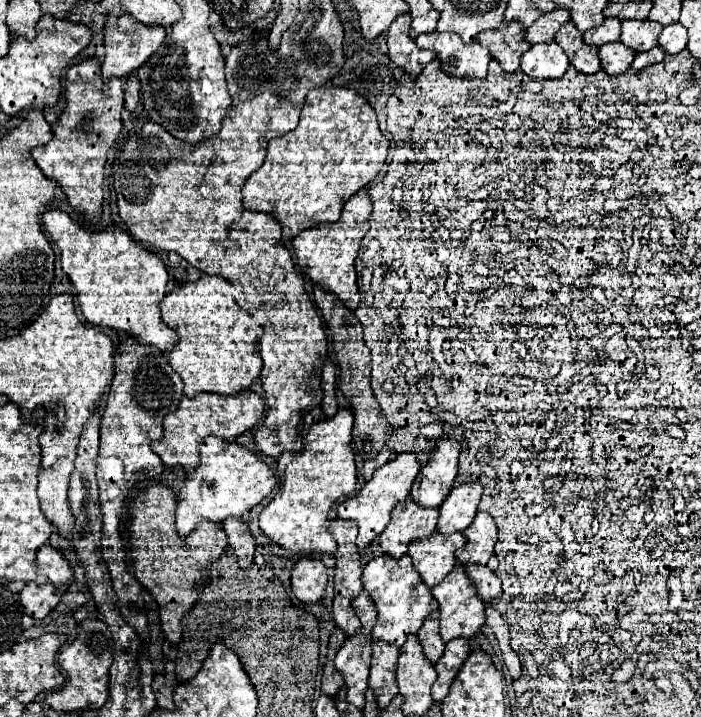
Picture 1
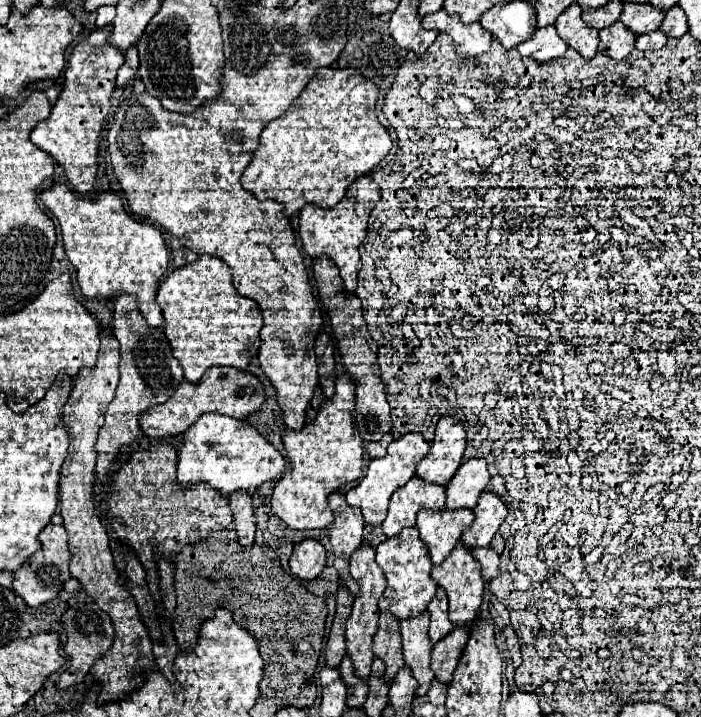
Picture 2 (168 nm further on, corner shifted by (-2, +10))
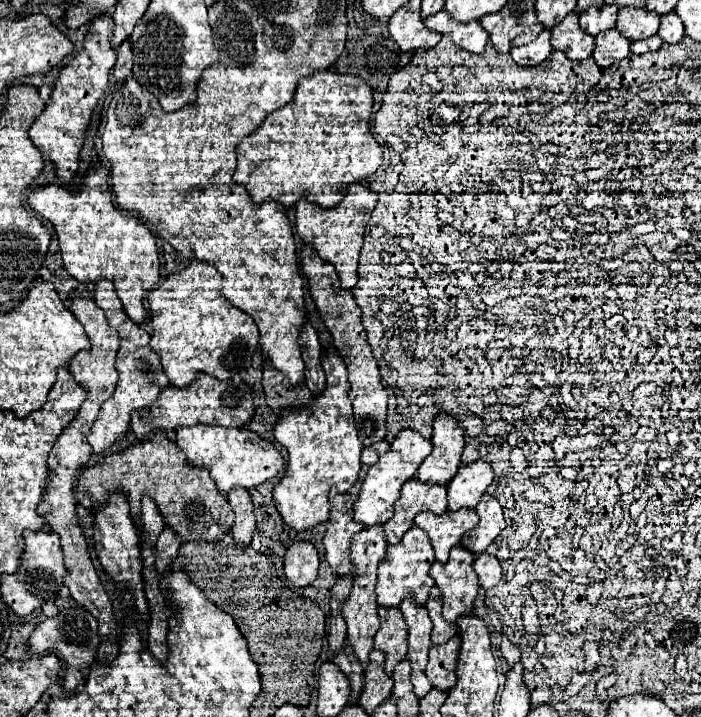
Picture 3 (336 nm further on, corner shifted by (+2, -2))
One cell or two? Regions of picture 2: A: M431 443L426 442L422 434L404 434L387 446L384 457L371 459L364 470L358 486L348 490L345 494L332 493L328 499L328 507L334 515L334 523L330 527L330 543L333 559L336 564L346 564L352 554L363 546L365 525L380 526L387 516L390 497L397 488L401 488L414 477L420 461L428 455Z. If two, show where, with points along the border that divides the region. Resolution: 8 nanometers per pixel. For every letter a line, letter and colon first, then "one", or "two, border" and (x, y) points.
A: two, border (345, 494), (344, 498), (359, 509), (365, 524)

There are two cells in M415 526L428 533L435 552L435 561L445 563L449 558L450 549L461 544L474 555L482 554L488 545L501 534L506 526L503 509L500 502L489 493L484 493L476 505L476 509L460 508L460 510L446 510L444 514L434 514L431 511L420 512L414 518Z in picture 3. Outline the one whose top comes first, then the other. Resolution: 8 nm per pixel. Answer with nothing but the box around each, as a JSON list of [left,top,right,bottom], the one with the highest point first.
[[461,493,506,555],[414,508,479,563]]

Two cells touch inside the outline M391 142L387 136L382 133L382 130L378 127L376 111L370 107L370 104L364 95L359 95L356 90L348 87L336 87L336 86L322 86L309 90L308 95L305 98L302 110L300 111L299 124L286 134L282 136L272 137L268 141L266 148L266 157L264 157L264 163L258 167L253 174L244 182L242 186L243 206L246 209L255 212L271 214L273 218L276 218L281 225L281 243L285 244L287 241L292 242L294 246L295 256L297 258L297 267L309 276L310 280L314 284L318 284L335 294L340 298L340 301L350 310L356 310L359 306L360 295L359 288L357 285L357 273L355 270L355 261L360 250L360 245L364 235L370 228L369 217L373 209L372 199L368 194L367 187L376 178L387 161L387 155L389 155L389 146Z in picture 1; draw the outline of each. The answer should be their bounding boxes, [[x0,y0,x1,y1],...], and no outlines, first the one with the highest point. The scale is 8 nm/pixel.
[[241,85,390,244],[291,189,373,310]]

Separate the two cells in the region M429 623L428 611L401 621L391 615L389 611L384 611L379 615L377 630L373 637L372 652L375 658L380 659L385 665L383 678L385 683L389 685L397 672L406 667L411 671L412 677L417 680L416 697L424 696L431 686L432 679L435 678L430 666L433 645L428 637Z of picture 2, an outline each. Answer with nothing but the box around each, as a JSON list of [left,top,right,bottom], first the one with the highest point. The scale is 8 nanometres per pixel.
[[372,611,405,684],[400,611,435,697]]

